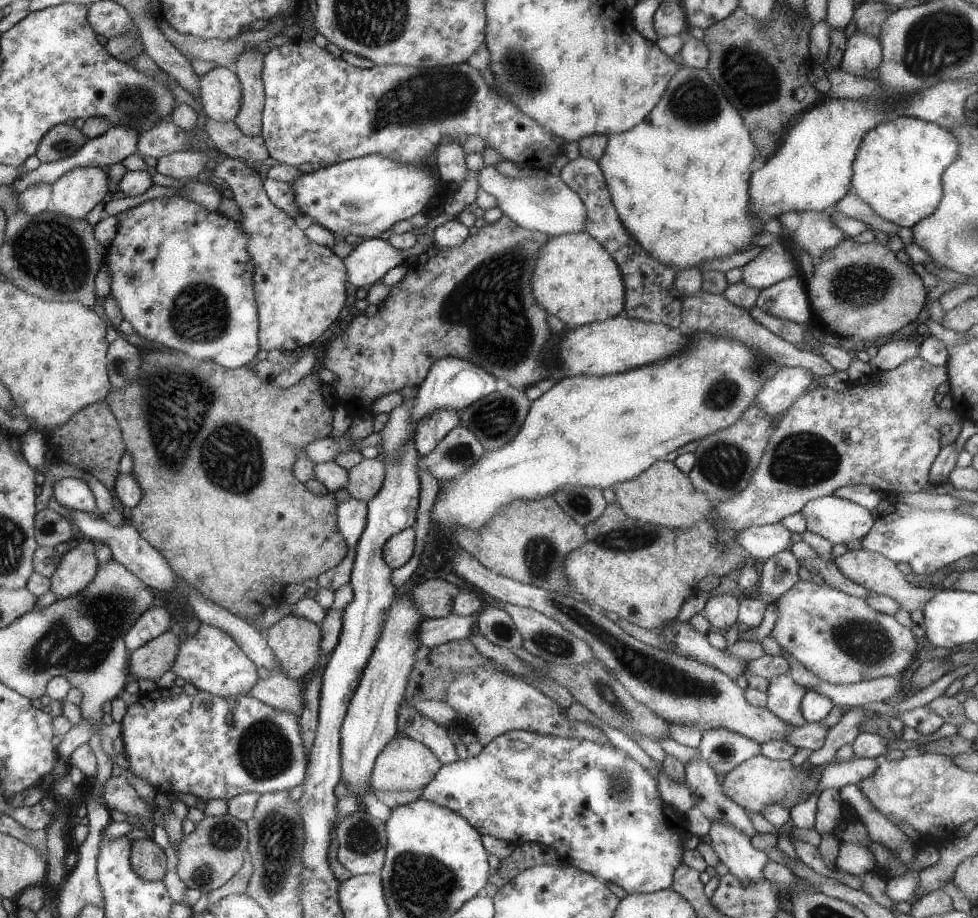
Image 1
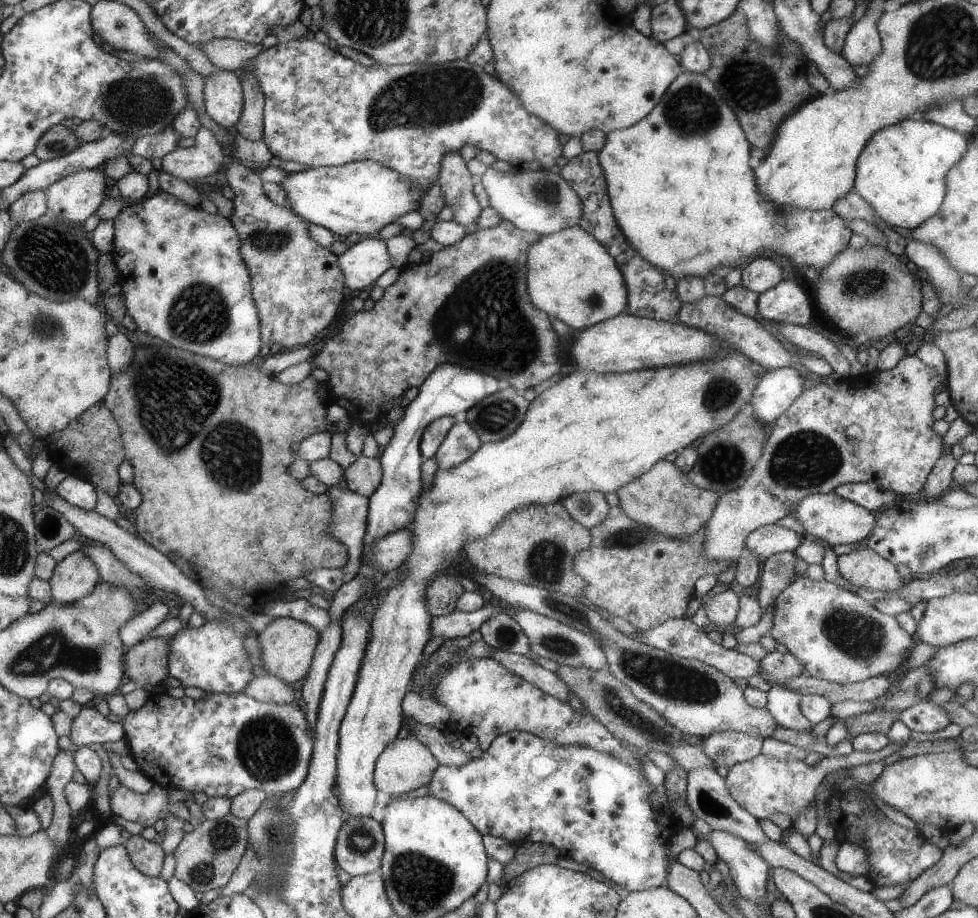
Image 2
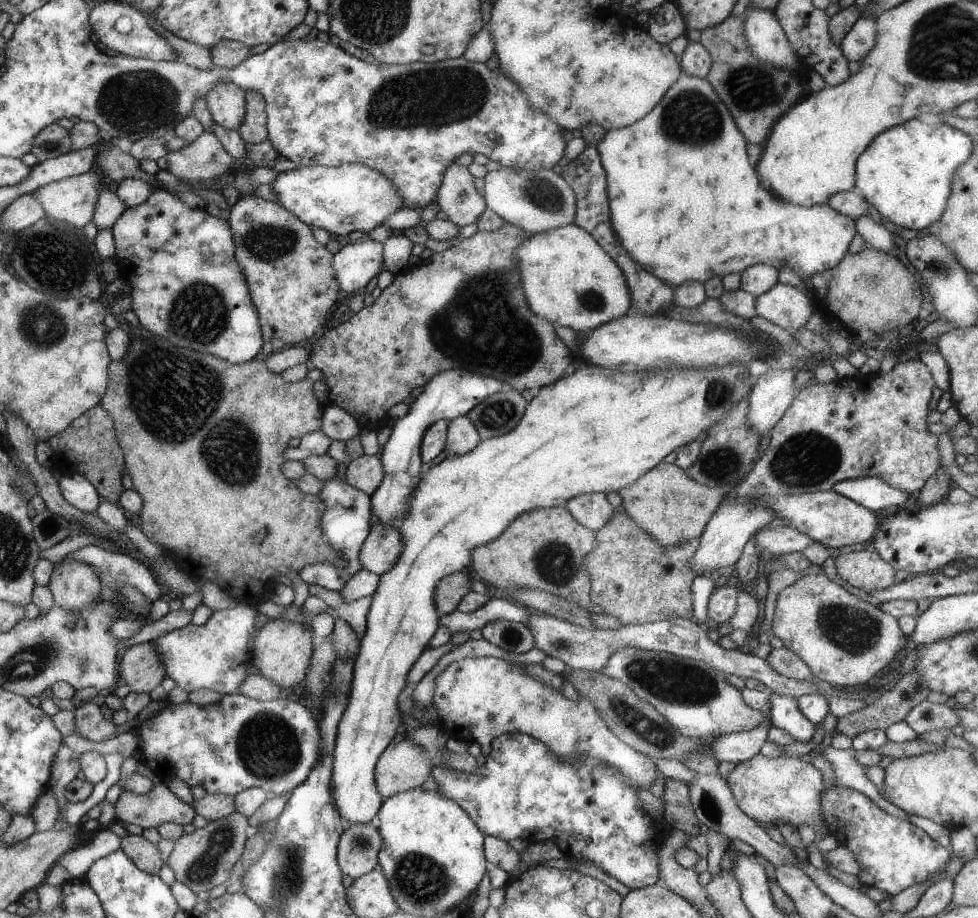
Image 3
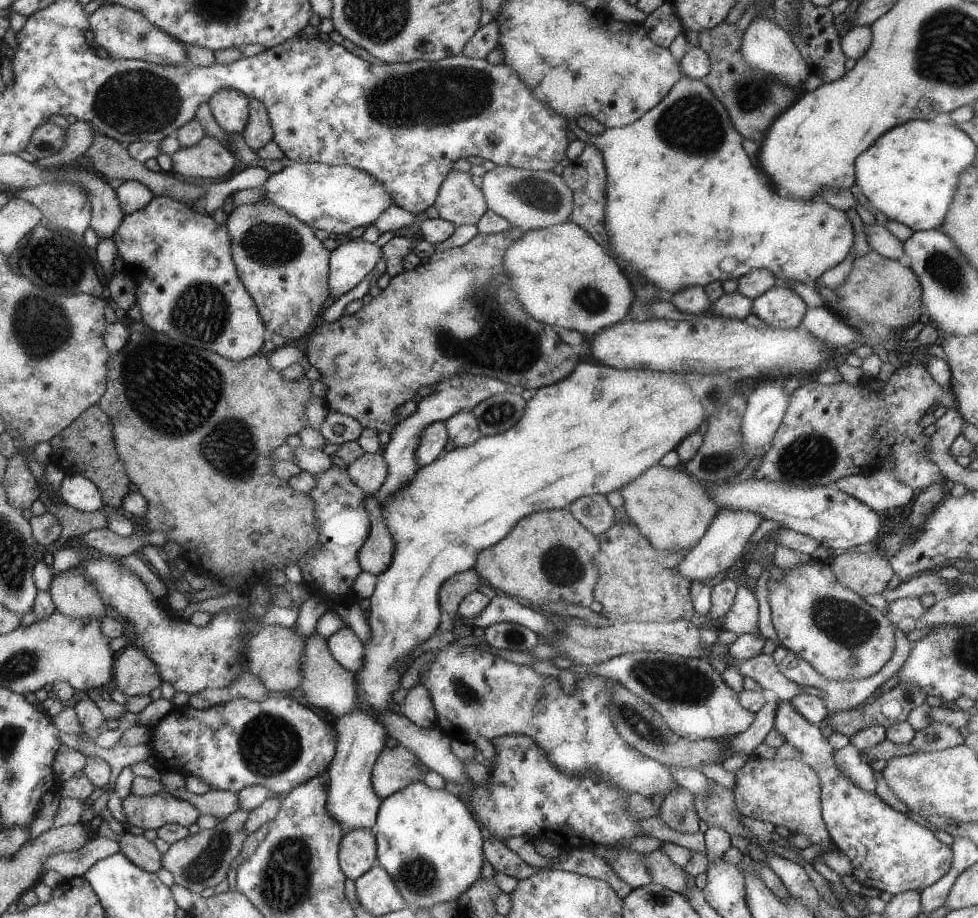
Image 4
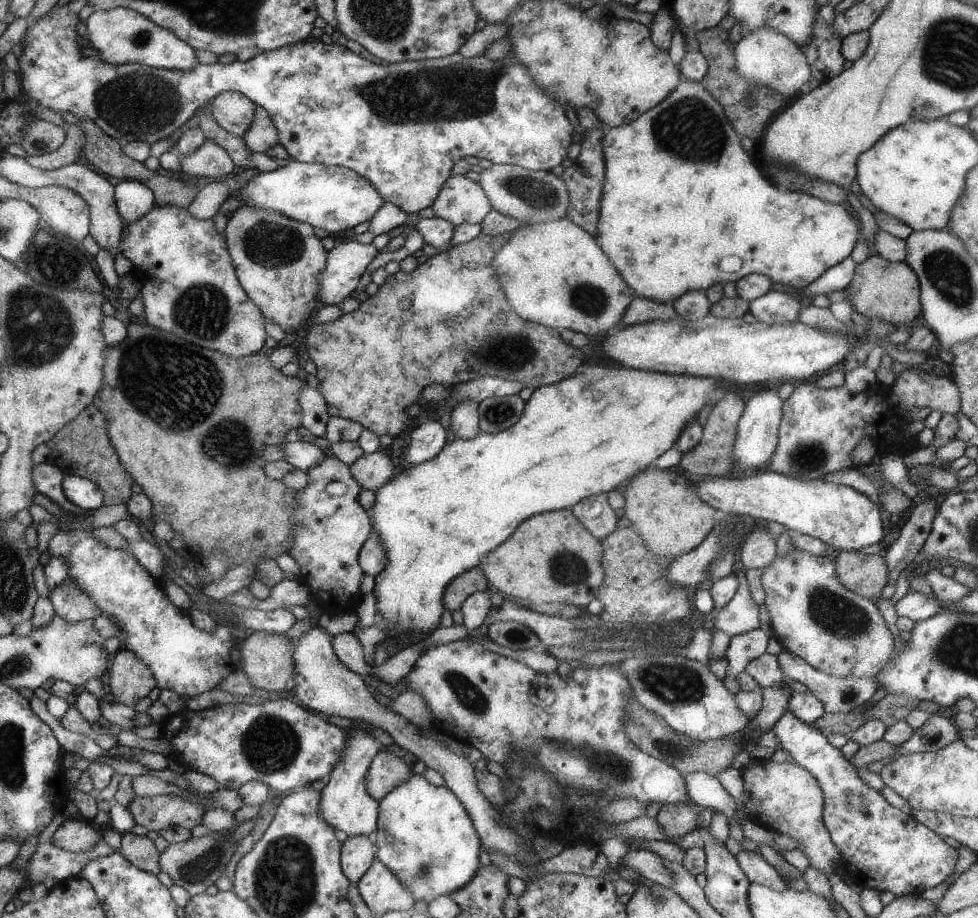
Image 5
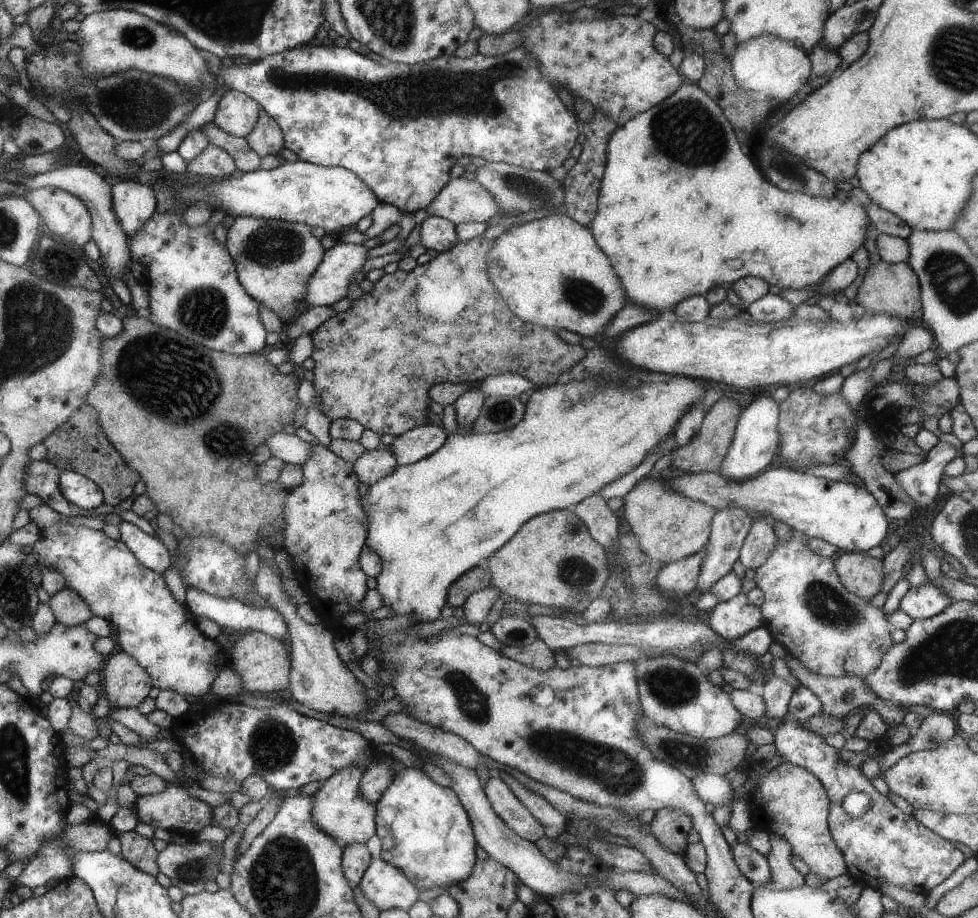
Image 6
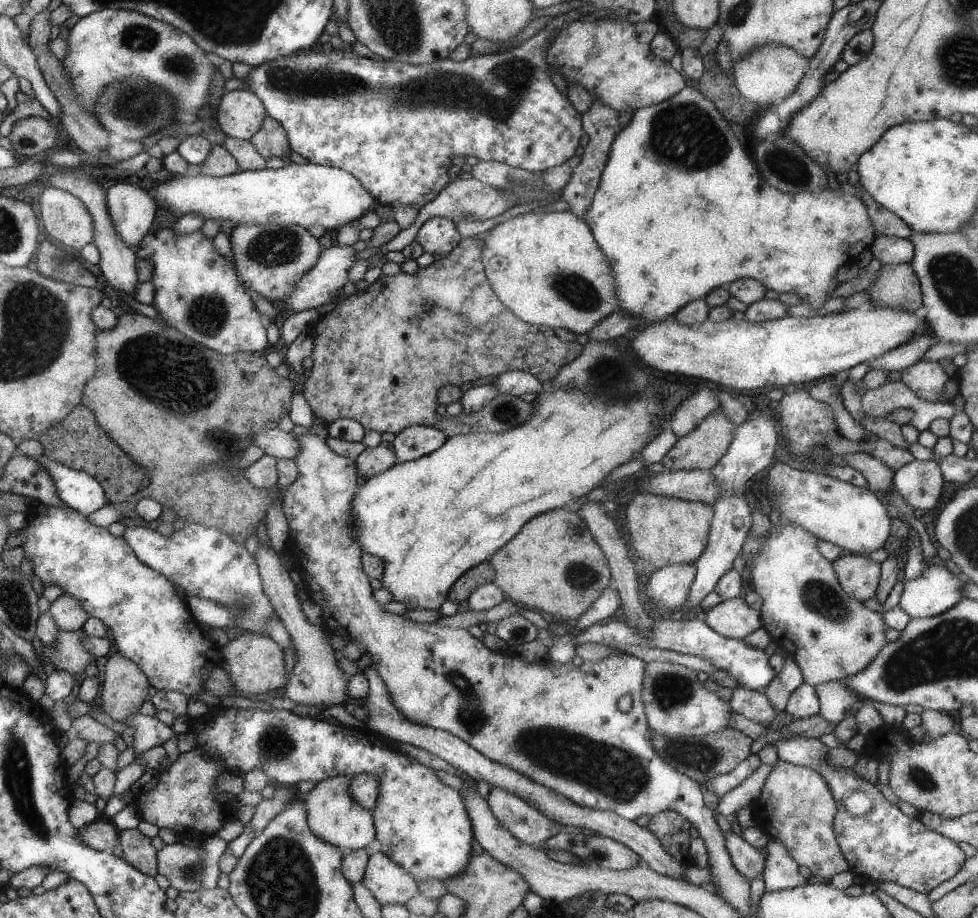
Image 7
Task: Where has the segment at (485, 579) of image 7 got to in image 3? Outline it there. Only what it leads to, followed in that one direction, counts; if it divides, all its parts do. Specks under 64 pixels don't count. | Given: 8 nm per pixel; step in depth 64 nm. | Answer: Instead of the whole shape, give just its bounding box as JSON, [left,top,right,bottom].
[433,572,473,616]

